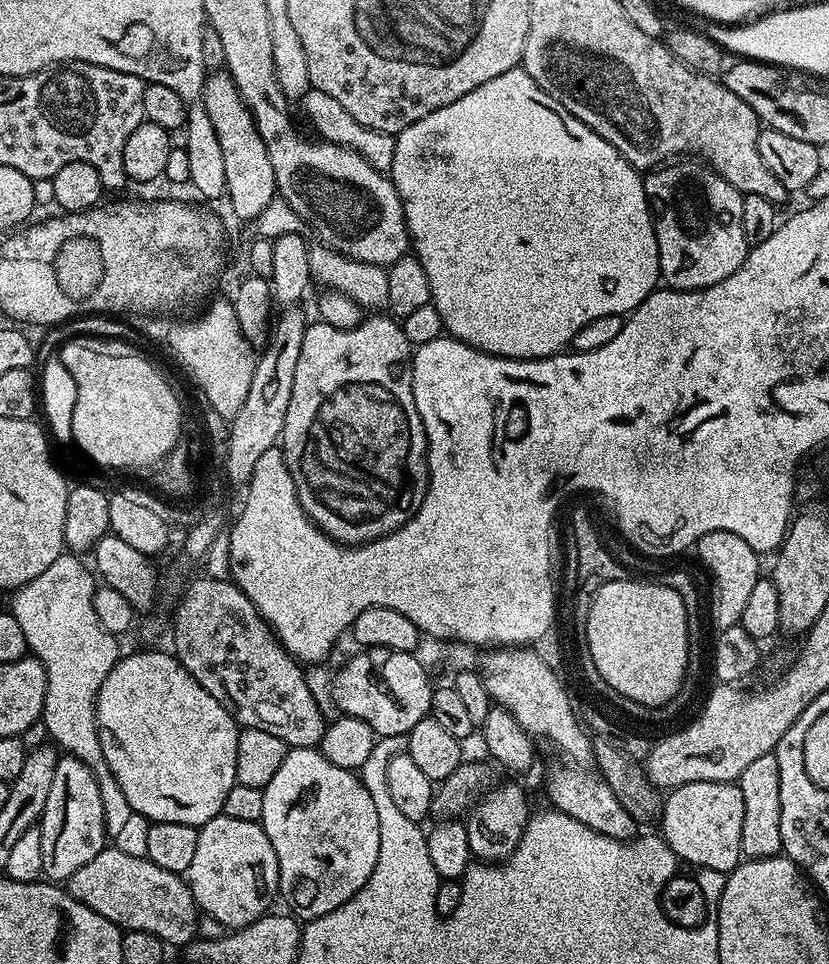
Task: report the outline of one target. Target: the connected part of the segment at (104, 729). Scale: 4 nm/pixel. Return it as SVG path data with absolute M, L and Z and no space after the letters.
M144 650L148 652L132 652L121 655L119 662L106 674L106 682L102 682L102 690L96 699L96 725L98 738L102 742L102 754L106 754L106 766L110 766L110 774L118 778L118 786L122 786L122 794L126 794L126 802L130 802L132 811L142 814L149 822L182 822L197 826L210 822L210 818L221 815L224 811L226 794L236 785L236 763L238 762L238 738L241 729L235 716L218 698L214 698L203 686L180 665L171 651Z

